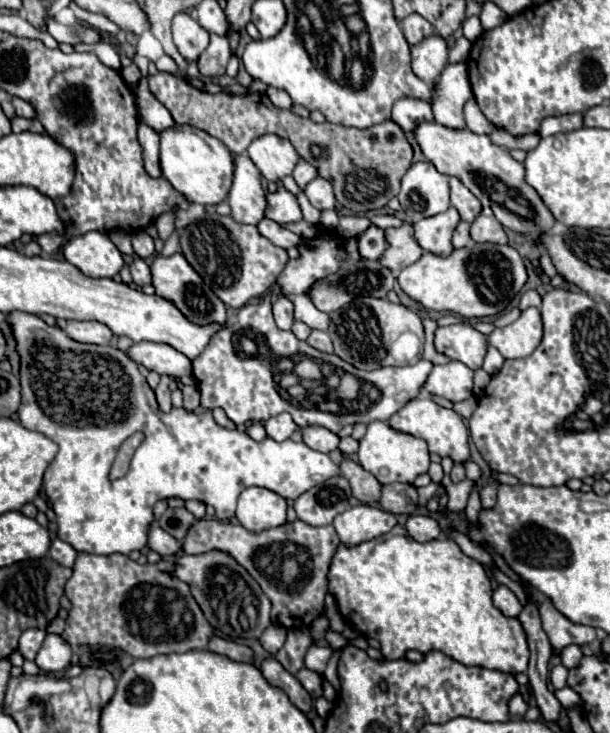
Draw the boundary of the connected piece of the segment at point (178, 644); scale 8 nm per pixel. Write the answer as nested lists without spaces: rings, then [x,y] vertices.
[[[80,552],[74,562],[74,574],[66,584],[66,596],[72,602],[72,610],[68,612],[62,638],[70,646],[102,644],[102,646],[122,648],[134,658],[152,658],[158,654],[204,650],[208,638],[212,636],[212,626],[204,618],[196,600],[192,598],[190,586],[176,578],[174,564],[168,560],[140,566],[138,562],[130,560],[124,554],[96,556],[96,554]]]

